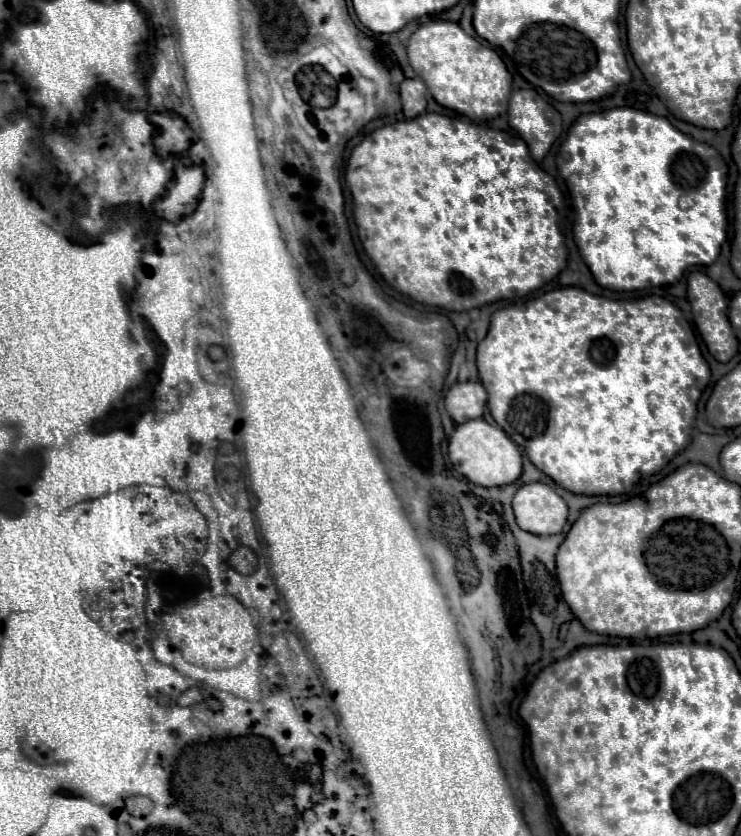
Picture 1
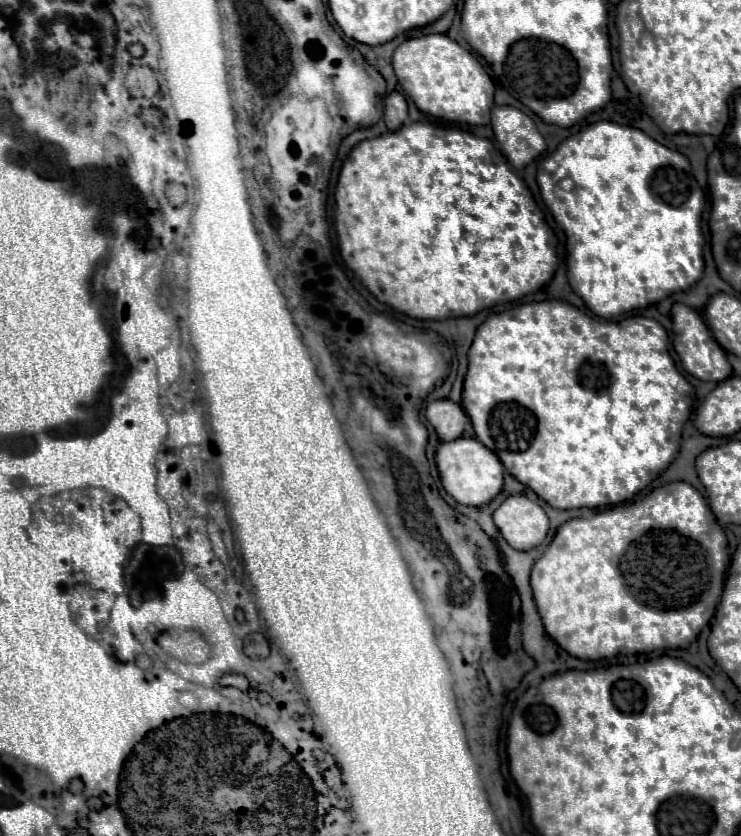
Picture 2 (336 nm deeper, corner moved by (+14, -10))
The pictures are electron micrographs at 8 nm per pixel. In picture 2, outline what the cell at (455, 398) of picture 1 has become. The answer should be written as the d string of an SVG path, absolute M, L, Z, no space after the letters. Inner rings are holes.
M439 399L439 401L429 403L425 417L435 427L441 441L453 441L453 439L461 437L465 423L469 421L463 407L449 399Z

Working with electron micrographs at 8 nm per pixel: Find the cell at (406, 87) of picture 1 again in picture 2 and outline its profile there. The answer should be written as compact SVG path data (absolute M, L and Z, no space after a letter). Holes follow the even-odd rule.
M393 91L385 97L385 125L395 131L403 123L407 123L407 101L399 91Z

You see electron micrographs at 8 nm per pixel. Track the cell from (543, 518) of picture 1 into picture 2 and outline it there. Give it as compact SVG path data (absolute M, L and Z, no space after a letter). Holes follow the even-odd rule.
M527 495L507 497L493 513L503 539L517 551L529 551L543 543L549 531L547 513Z

